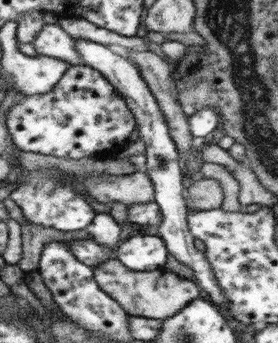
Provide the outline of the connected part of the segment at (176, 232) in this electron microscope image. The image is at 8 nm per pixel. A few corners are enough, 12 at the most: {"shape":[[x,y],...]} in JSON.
{"shape":[[75,41],[135,115],[144,170],[163,215],[159,237],[209,302],[231,314],[187,224],[187,179],[139,68],[117,49]]}

